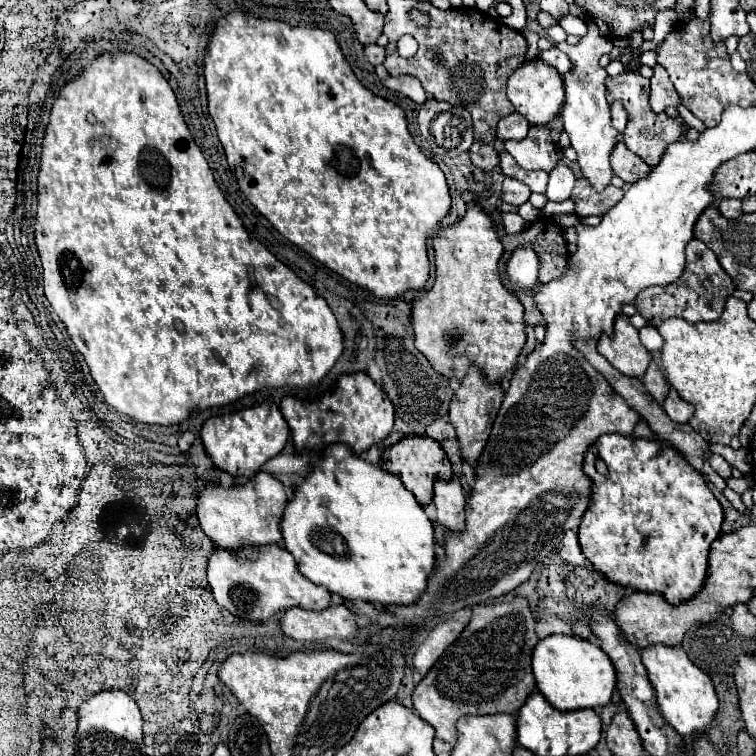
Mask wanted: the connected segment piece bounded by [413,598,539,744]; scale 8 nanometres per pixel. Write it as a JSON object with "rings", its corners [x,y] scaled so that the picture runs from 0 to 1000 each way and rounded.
{"rings":[[[694,791],[628,802],[610,841],[549,907],[546,931],[552,944],[575,963],[581,979],[597,984],[604,979],[602,958],[610,947],[660,942],[684,944],[697,921],[710,910],[702,889],[702,868],[710,849],[708,815]]]}

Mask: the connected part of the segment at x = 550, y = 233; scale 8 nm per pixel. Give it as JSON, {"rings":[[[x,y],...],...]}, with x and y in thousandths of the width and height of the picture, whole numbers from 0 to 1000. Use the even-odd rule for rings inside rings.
{"rings":[[[716,286],[708,294],[702,294],[697,304],[663,315],[663,323],[668,328],[665,344],[673,339],[673,333],[679,333],[679,328],[684,323],[705,325],[716,344],[716,354],[713,354],[716,373],[742,368],[750,357],[753,331],[750,331],[750,320],[747,320],[747,307],[745,307],[742,296],[737,291],[731,291],[729,286]]]}

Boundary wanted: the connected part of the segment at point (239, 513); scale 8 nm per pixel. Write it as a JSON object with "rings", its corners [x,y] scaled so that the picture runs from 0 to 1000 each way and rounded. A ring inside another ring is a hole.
{"rings":[[[343,624],[337,632],[306,643],[271,643],[261,664],[261,685],[276,714],[295,728],[313,730],[329,722],[374,720],[372,688],[380,669],[380,656],[374,640],[353,624]]]}

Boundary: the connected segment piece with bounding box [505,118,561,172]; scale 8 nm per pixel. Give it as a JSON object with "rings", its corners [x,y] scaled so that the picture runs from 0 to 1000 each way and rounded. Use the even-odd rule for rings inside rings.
{"rings":[[[742,156],[726,169],[700,169],[700,177],[692,185],[668,188],[668,198],[681,209],[681,214],[694,225],[721,225],[726,228],[742,209],[737,193],[737,177],[742,172]]]}

